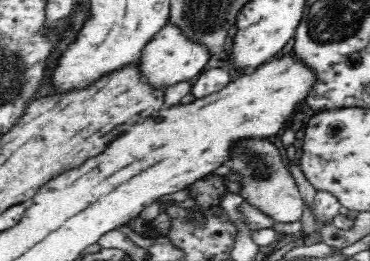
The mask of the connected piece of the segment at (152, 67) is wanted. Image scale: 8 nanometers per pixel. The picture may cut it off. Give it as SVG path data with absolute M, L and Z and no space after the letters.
M168 18L166 25L158 31L150 43L142 49L140 54L140 66L142 66L142 77L146 82L154 86L166 86L184 81L184 79L196 78L210 61L210 49L200 41L195 41L186 36L180 26L174 24L172 18Z

